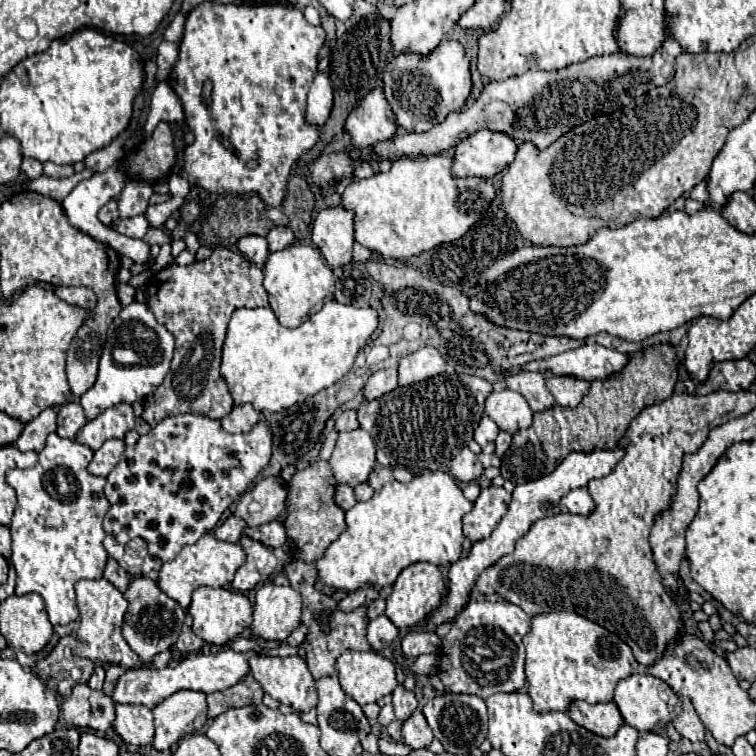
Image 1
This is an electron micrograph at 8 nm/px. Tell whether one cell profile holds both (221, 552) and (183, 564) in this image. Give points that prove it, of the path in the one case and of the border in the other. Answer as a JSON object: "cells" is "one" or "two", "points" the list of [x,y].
{"cells":"one","points":[[220,553]]}

